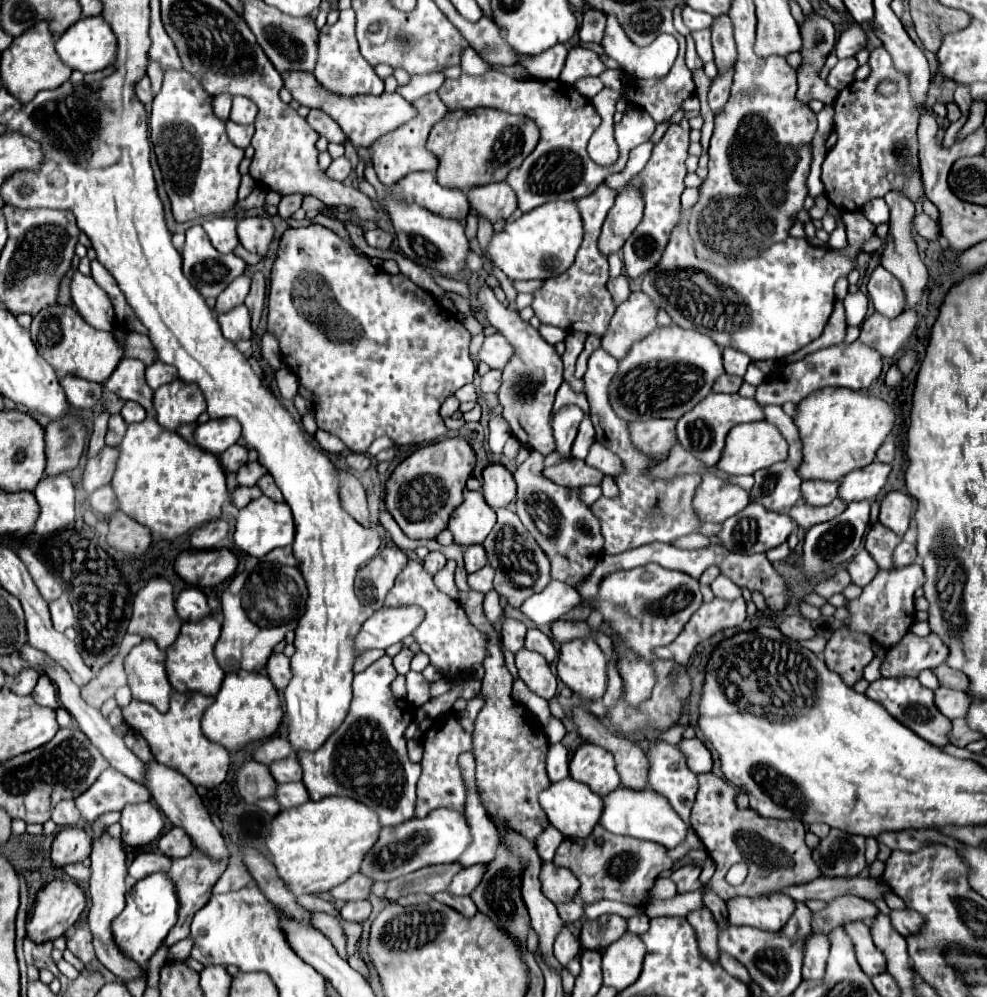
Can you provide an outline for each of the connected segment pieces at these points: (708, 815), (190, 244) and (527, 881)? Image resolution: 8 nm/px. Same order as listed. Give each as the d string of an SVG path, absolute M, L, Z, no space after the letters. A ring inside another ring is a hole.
M701 773L697 781L699 781L699 791L697 791L697 801L693 805L693 813L691 813L691 827L701 839L701 843L705 845L709 857L715 861L717 869L711 881L707 883L707 887L695 893L675 895L673 899L665 899L665 901L659 901L659 899L649 901L645 913L651 919L659 915L687 917L691 911L705 907L703 903L705 889L711 889L723 901L729 901L735 895L749 895L749 897L767 895L771 893L771 889L781 889L787 885L813 881L821 875L819 867L811 859L811 849L805 845L805 825L801 821L769 819L769 817L761 817L753 809L737 809L735 789L725 779L713 773ZM735 863L749 865L749 875L739 887L733 887L725 881L727 871Z
M201 225L189 227L185 235L187 235L187 241L185 241L185 249L183 249L183 253L181 253L181 257L183 257L183 273L185 273L185 277L191 281L191 285L193 285L205 299L217 297L235 277L243 275L247 263L245 263L241 257L237 257L235 253L229 253L229 255L217 253L217 249L213 249L213 245L211 245L211 241L209 241L209 237L207 237L207 233L203 231Z
M509 833L507 835L507 843L509 847L513 849L515 855L523 857L525 861L525 873L523 873L523 901L527 905L527 911L529 911L529 917L531 917L531 925L539 937L539 949L541 949L541 961L545 961L545 965L549 965L551 969L555 969L559 975L563 973L563 967L557 963L557 959L553 957L553 941L557 937L557 931L565 925L555 909L555 903L551 903L543 893L541 893L541 883L539 883L539 869L541 869L541 859L537 855L537 851L533 851L533 843L529 843L525 837L521 835L515 835L515 833Z

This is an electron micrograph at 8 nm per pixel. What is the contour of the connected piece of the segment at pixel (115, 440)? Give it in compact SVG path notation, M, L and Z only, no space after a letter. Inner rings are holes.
M111 415L109 417L109 431L107 431L107 437L105 437L105 445L109 447L117 447L125 435L125 429L127 429L127 423L123 421L121 415Z

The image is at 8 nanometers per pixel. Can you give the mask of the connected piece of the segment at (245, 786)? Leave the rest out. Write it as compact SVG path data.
M247 759L237 771L237 789L247 803L253 803L253 801L265 799L265 797L273 797L275 785L277 783L271 777L269 767L259 765L253 759Z

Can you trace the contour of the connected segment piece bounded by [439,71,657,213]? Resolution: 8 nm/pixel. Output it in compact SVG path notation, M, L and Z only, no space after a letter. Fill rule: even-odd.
M487 71L483 75L461 75L459 79L445 79L439 87L439 97L445 101L449 109L475 109L475 107L493 107L507 113L519 113L537 123L541 129L541 139L535 151L525 157L519 169L513 169L507 175L507 183L517 193L517 203L523 213L533 211L535 207L549 201L577 201L593 193L607 175L619 173L625 169L629 159L629 151L645 141L649 141L655 133L657 123L643 109L629 109L623 119L614 125L614 138L619 145L619 161L609 167L601 167L591 161L587 155L587 143L593 131L601 125L599 113L593 109L587 97L581 97L577 89L571 85L563 85L561 81L535 81L525 79L517 81L499 71Z

